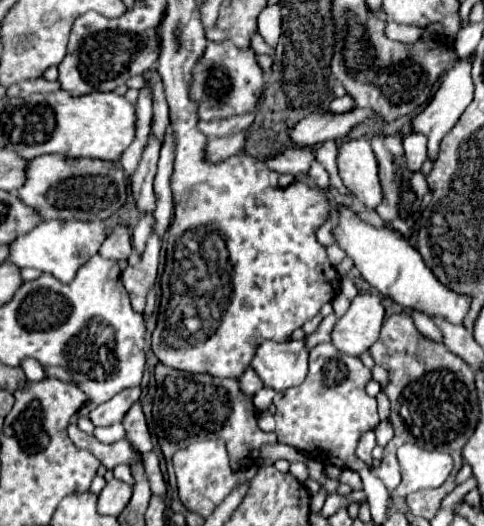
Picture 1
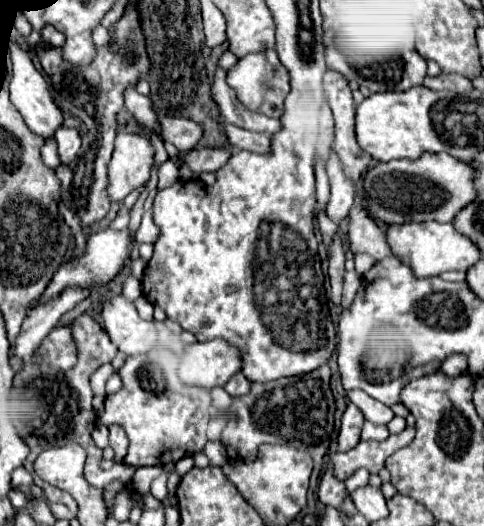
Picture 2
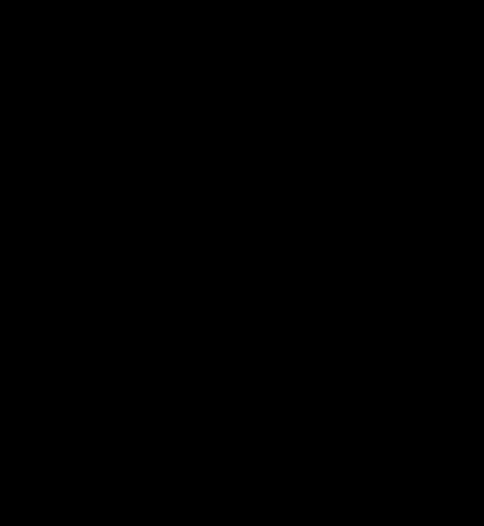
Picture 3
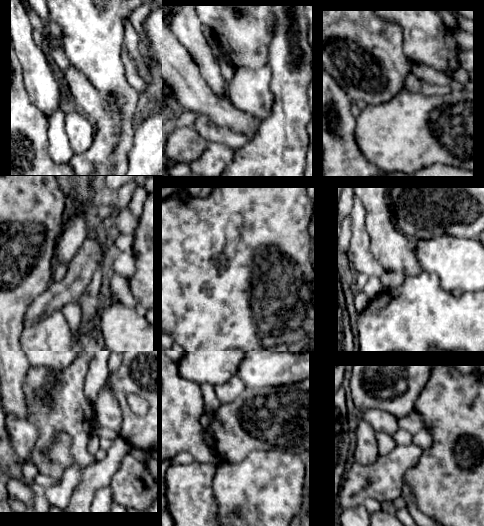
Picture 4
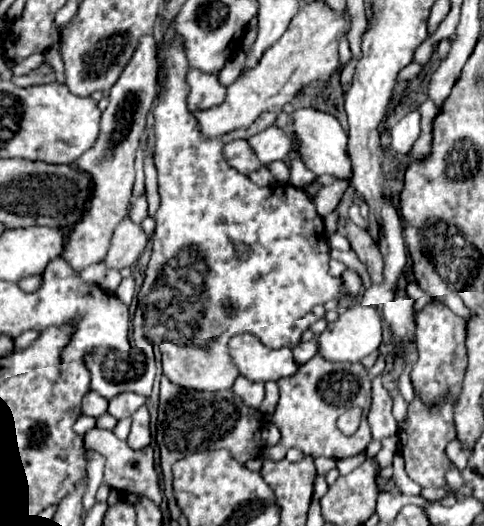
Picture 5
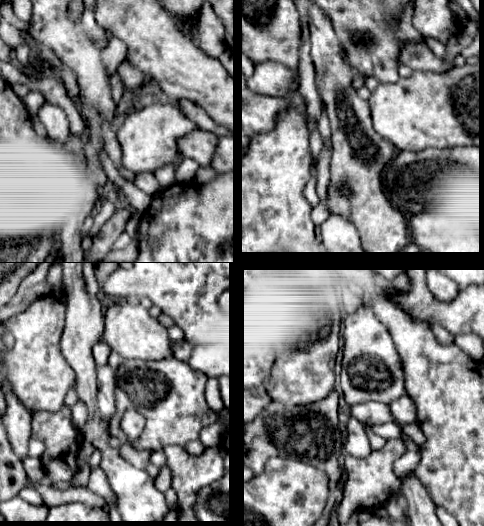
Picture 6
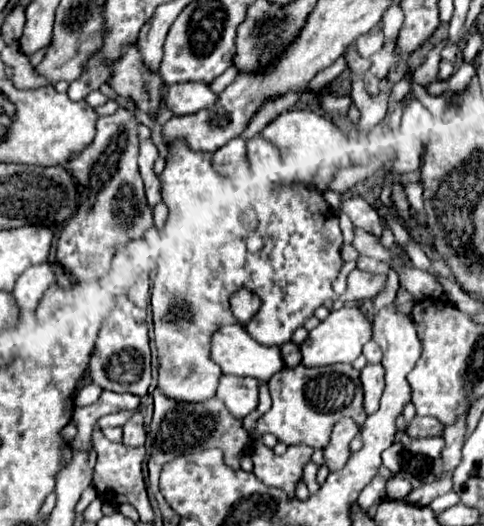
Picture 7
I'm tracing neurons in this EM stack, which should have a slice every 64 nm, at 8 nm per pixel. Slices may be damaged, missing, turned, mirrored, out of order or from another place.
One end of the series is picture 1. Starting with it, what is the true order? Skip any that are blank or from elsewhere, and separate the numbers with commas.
1, 2, 4, 5, 6, 7

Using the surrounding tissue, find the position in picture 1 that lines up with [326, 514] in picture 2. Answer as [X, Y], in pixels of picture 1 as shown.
[157, 514]

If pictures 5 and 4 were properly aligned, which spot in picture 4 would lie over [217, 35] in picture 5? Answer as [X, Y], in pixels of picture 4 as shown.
[244, 38]

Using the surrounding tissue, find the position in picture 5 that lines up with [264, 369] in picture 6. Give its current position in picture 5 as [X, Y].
[231, 361]

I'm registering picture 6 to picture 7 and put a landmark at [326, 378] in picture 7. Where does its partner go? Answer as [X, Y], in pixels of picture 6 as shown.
[151, 375]

